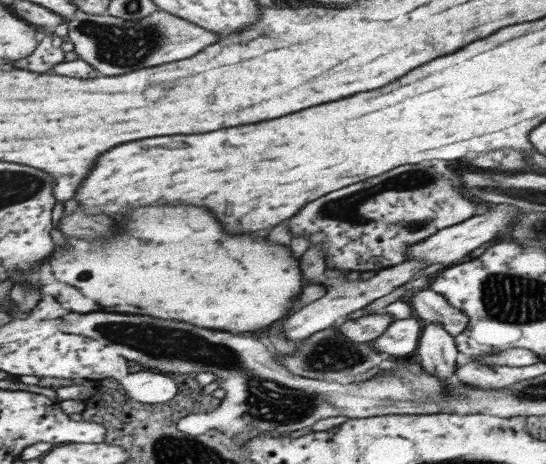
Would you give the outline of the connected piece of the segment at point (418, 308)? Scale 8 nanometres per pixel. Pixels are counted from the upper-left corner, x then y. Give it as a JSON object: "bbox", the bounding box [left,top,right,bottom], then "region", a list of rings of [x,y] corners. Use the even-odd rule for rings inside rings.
{"bbox":[407,289,469,338],"region":[[[430,289],[414,291],[412,293],[408,292],[407,294],[412,295],[412,299],[410,299],[411,306],[415,309],[416,314],[421,318],[422,322],[441,324],[454,338],[461,335],[469,327],[469,318],[462,311],[453,307],[446,300],[444,294]]]}

